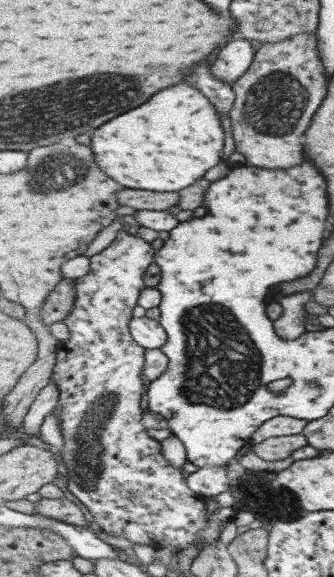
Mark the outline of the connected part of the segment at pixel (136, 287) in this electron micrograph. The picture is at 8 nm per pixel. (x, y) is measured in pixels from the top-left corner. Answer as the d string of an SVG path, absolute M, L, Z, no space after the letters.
M119 230L113 242L105 248L103 251L91 256L91 271L81 277L81 279L75 280L77 284L77 301L75 301L75 307L73 307L73 313L65 319L64 324L69 329L69 338L62 341L61 351L58 352L57 365L53 371L52 383L55 383L59 388L59 400L55 405L51 413L57 413L57 419L59 419L59 427L61 427L61 433L63 434L63 449L60 451L61 460L64 461L65 467L67 467L67 489L83 503L91 515L93 516L93 523L101 527L104 531L110 533L110 535L119 535L129 539L133 545L152 545L153 547L175 547L175 553L188 547L191 543L197 542L199 549L207 548L209 544L217 542L219 535L221 535L221 528L225 526L227 521L231 518L235 518L237 515L236 510L233 507L227 507L213 511L213 513L207 513L206 500L199 493L194 492L187 484L187 479L183 475L181 469L173 467L171 461L167 461L167 457L163 453L162 442L153 439L149 433L147 433L147 427L141 423L143 421L143 409L141 409L141 401L143 401L143 395L145 395L145 381L141 379L141 373L145 367L145 347L135 341L134 336L130 332L130 323L133 320L133 313L135 313L135 307L137 307L142 292L145 287L145 271L149 269L149 265L155 261L155 248L151 243L141 239L137 234L131 235L127 231Z

